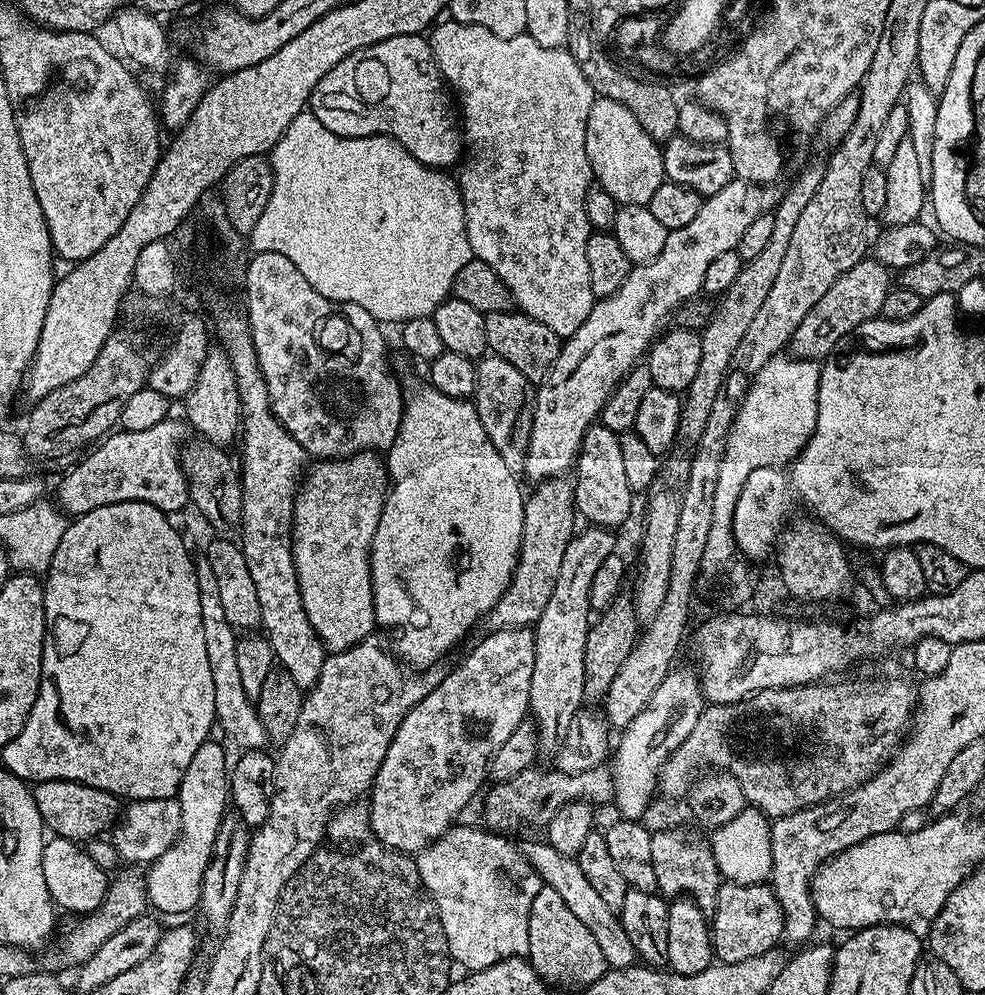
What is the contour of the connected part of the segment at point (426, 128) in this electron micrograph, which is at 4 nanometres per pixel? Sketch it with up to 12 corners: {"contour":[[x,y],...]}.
{"contour":[[423,35],[342,58],[310,111],[451,169],[462,132]]}

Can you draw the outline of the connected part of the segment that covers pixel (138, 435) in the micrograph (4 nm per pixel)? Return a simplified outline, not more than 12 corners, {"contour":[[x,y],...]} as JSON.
{"contour":[[186,424],[116,430],[61,478],[72,518],[114,502],[187,509]]}

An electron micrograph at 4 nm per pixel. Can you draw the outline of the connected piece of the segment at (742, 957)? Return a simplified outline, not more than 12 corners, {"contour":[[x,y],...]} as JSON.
{"contour":[[721,883],[710,917],[722,964],[781,943],[784,911],[767,883]]}

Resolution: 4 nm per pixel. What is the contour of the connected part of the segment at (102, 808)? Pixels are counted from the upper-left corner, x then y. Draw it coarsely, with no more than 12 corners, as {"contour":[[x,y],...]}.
{"contour":[[73,780],[32,788],[52,836],[87,842],[122,812],[117,797]]}

